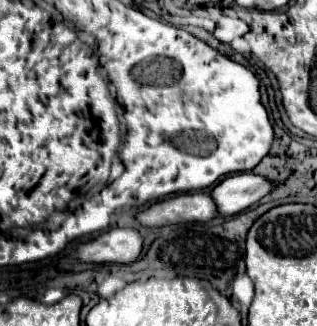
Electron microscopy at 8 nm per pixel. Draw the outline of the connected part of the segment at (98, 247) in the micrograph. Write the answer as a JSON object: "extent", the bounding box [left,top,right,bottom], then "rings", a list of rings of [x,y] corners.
{"extent":[75,229,143,263],"rings":[[[109,229],[97,239],[79,243],[75,257],[83,263],[133,263],[143,249],[137,229]]]}

